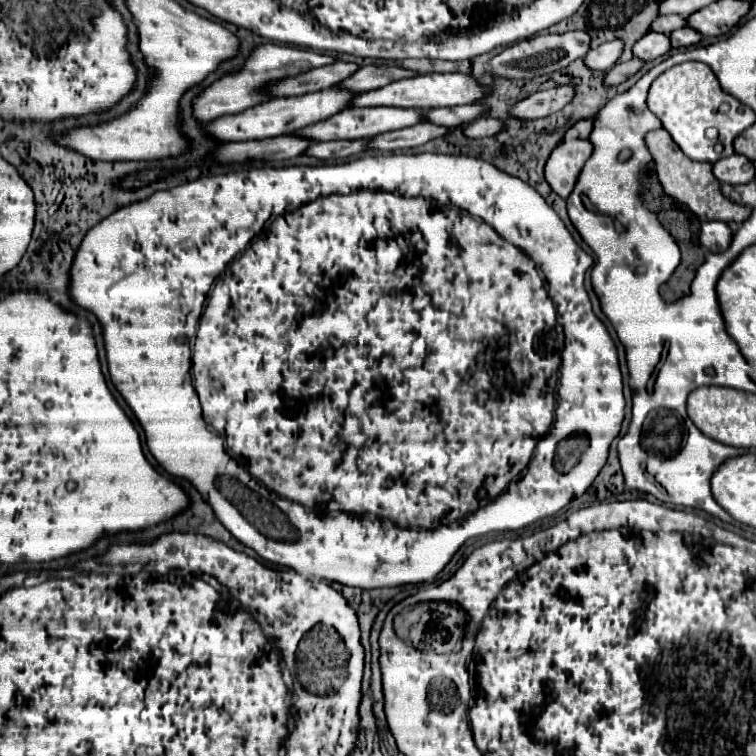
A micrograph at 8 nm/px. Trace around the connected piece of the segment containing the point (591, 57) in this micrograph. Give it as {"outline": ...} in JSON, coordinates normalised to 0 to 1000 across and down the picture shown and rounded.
{"outline":[[[821,53],[800,56],[792,63],[776,69],[774,85],[779,90],[787,90],[787,93],[806,93],[816,82],[816,77],[821,74],[821,69],[824,69],[824,56]]]}

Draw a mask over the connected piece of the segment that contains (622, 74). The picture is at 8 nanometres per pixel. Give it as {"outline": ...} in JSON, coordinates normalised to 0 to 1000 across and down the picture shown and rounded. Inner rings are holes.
{"outline":[[[835,77],[832,82],[821,82],[821,85],[813,85],[806,98],[800,101],[800,111],[821,111],[827,108],[832,101],[837,101],[843,93],[848,93],[853,82],[848,77]]]}

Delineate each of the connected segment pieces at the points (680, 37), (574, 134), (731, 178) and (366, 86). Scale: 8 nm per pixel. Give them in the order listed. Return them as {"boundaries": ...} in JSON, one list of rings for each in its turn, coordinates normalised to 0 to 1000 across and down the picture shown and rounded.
{"boundaries":[[[[906,34],[901,40],[893,40],[888,45],[888,61],[890,63],[909,63],[909,61],[919,61],[927,56],[927,45],[922,45],[922,40],[917,40],[914,34]]],[[[776,156],[776,159],[766,159],[761,167],[755,167],[747,177],[747,183],[779,183],[784,172],[784,159]]],[[[970,204],[964,209],[948,212],[943,217],[943,230],[951,241],[959,241],[959,243],[985,243],[996,238],[999,225],[993,212],[988,212],[985,206]]],[[[480,87],[467,101],[462,101],[456,108],[451,108],[448,114],[462,116],[467,122],[488,122],[488,119],[499,119],[515,108],[525,108],[530,103],[546,103],[546,101],[554,101],[554,98],[546,93],[530,90],[530,87]]]]}

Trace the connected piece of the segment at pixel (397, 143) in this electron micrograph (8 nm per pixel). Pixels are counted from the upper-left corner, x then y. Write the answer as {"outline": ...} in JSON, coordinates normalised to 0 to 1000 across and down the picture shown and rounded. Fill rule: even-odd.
{"outline":[[[557,161],[557,164],[536,169],[536,172],[520,172],[520,175],[501,177],[501,180],[491,183],[488,196],[509,198],[509,201],[538,198],[538,196],[557,193],[567,185],[575,185],[575,183],[583,183],[591,177],[594,177],[594,169],[589,169],[589,167],[578,167],[573,161]]]}

